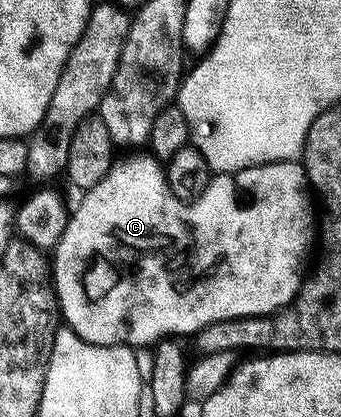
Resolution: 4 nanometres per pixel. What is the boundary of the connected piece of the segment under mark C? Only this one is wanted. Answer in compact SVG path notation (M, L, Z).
M153 156L145 157L130 158L127 162L115 161L108 176L104 176L104 180L100 180L100 184L96 184L92 190L85 191L81 195L82 203L75 210L73 208L72 213L67 217L64 232L58 243L52 247L54 254L52 291L61 321L84 341L94 345L153 347L163 336L182 336L178 334L194 336L205 326L217 322L233 318L269 316L291 305L302 288L304 281L302 265L306 262L306 253L316 246L316 206L315 203L314 206L310 203L312 190L306 180L306 167L297 161L269 162L263 166L238 170L234 174L215 173L202 195L196 201L187 203L170 194L163 167L158 159Z

